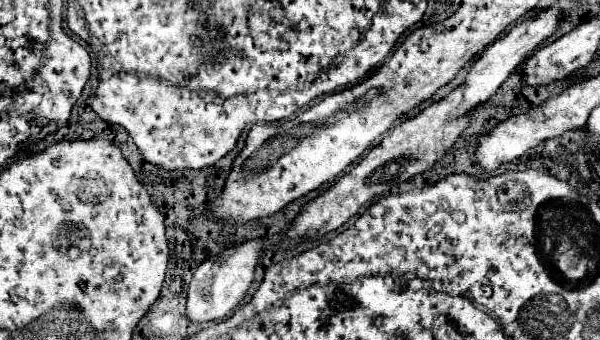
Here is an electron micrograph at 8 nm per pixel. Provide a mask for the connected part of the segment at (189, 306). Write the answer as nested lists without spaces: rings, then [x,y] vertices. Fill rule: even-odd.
[[[244,242],[238,246],[226,248],[222,254],[210,256],[204,260],[188,286],[186,294],[186,316],[190,322],[210,322],[210,320],[222,320],[226,318],[234,308],[240,306],[244,294],[248,292],[252,280],[254,280],[254,268],[258,260],[262,258],[264,248],[260,242]]]

